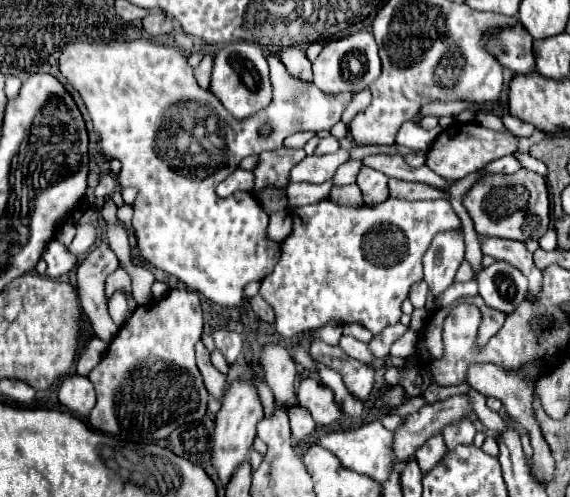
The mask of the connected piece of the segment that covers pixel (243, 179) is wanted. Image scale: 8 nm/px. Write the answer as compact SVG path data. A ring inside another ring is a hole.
M237 168L233 174L229 174L223 182L219 182L217 186L217 194L221 198L227 198L231 194L235 194L237 190L253 190L253 174L247 170Z

